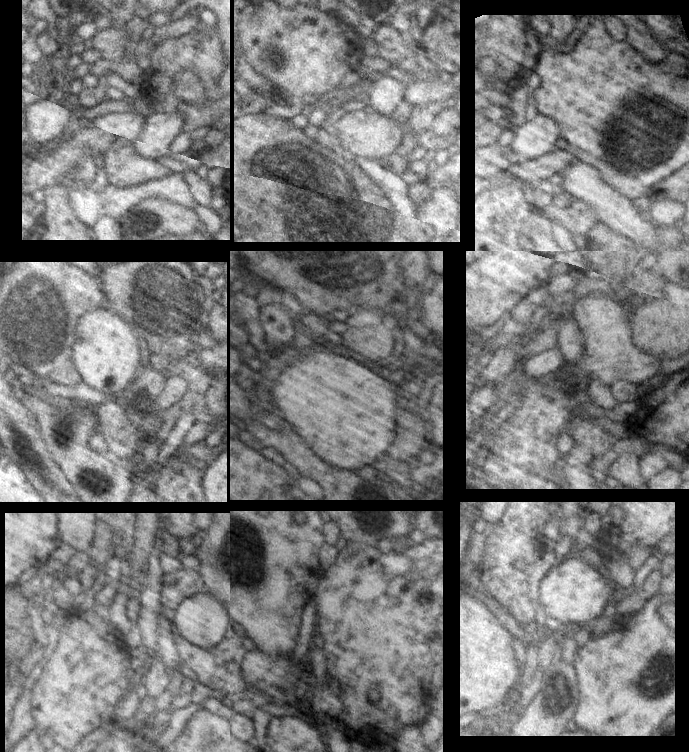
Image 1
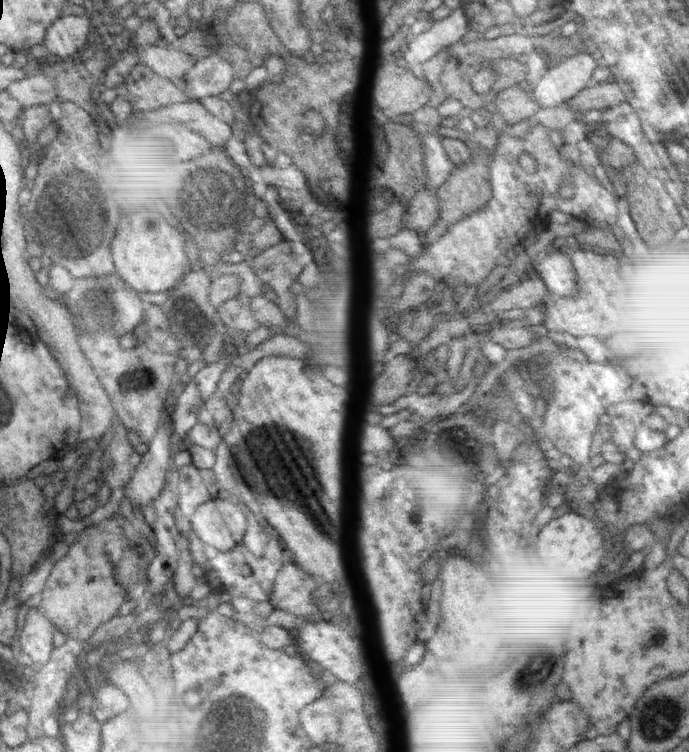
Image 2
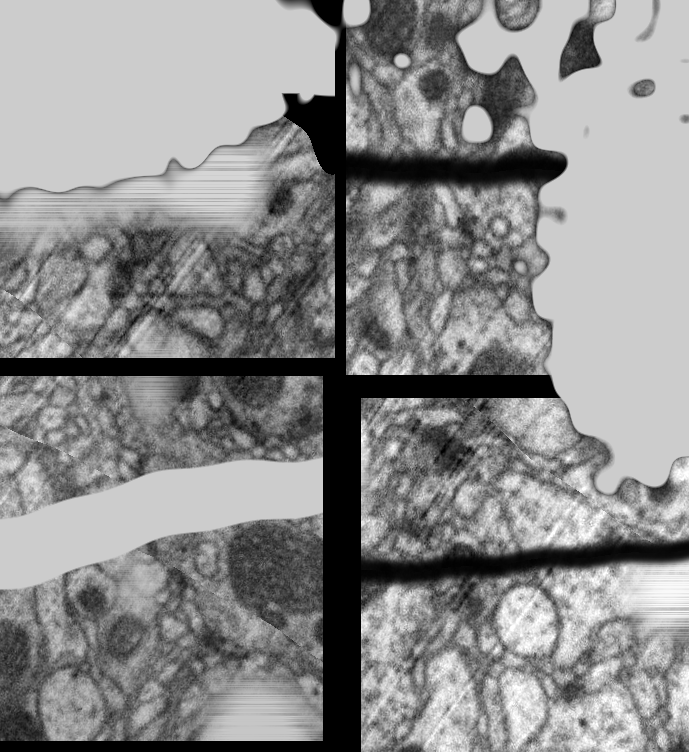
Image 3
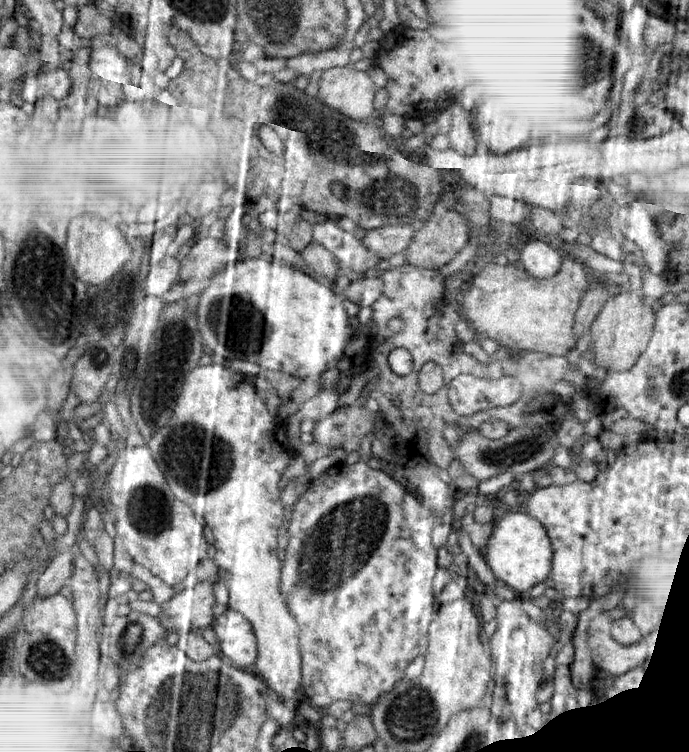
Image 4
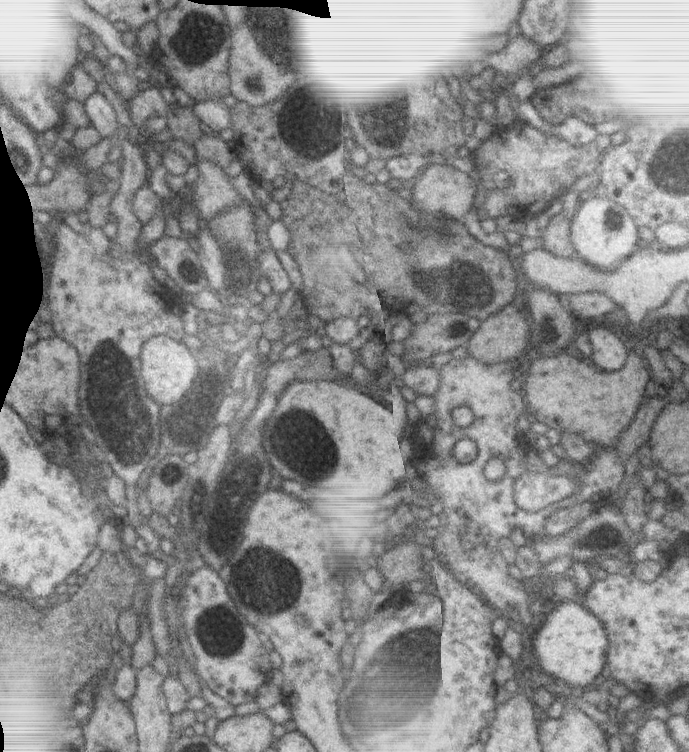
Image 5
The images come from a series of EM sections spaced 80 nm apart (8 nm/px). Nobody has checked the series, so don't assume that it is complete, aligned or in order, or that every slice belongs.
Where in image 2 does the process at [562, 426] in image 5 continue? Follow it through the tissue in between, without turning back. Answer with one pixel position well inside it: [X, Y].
[602, 308]

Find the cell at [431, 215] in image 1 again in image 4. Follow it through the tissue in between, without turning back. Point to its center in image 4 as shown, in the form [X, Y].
[438, 241]

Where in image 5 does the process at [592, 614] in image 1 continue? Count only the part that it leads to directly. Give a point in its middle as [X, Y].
[570, 644]

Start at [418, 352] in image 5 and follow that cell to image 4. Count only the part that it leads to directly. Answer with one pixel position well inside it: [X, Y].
[383, 243]

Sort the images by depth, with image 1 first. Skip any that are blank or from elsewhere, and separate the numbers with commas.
1, 2, 3, 4, 5

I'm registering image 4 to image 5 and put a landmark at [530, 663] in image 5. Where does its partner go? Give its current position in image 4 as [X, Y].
[473, 572]

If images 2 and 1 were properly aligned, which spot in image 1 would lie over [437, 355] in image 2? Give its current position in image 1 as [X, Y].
[435, 421]

